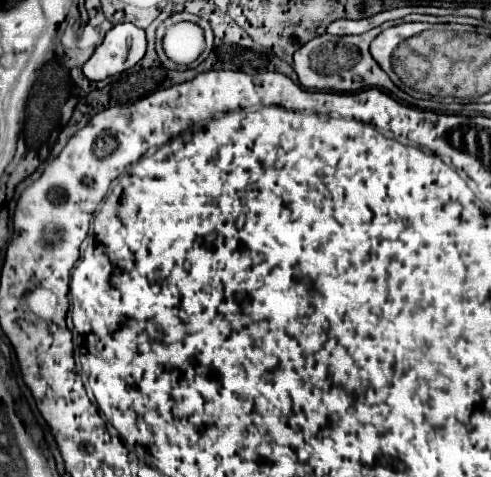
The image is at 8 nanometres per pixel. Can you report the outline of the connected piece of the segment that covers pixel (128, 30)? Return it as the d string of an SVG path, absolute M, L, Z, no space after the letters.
M135 24L113 26L93 56L85 62L83 74L89 80L105 80L133 68L145 56L145 30Z

